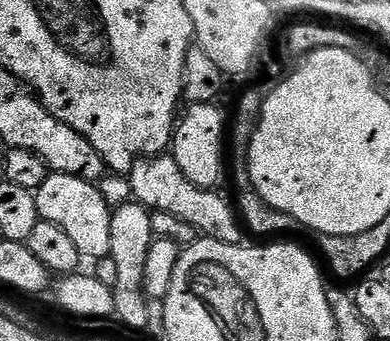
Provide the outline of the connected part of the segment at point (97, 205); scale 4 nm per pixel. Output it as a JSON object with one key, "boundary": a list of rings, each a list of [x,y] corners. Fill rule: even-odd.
{"boundary":[[[51,172],[48,173],[45,184],[34,191],[40,219],[49,224],[57,224],[57,228],[63,229],[73,239],[80,256],[84,259],[91,258],[90,260],[111,256],[109,243],[113,208],[105,202],[94,181],[81,176]]]}

